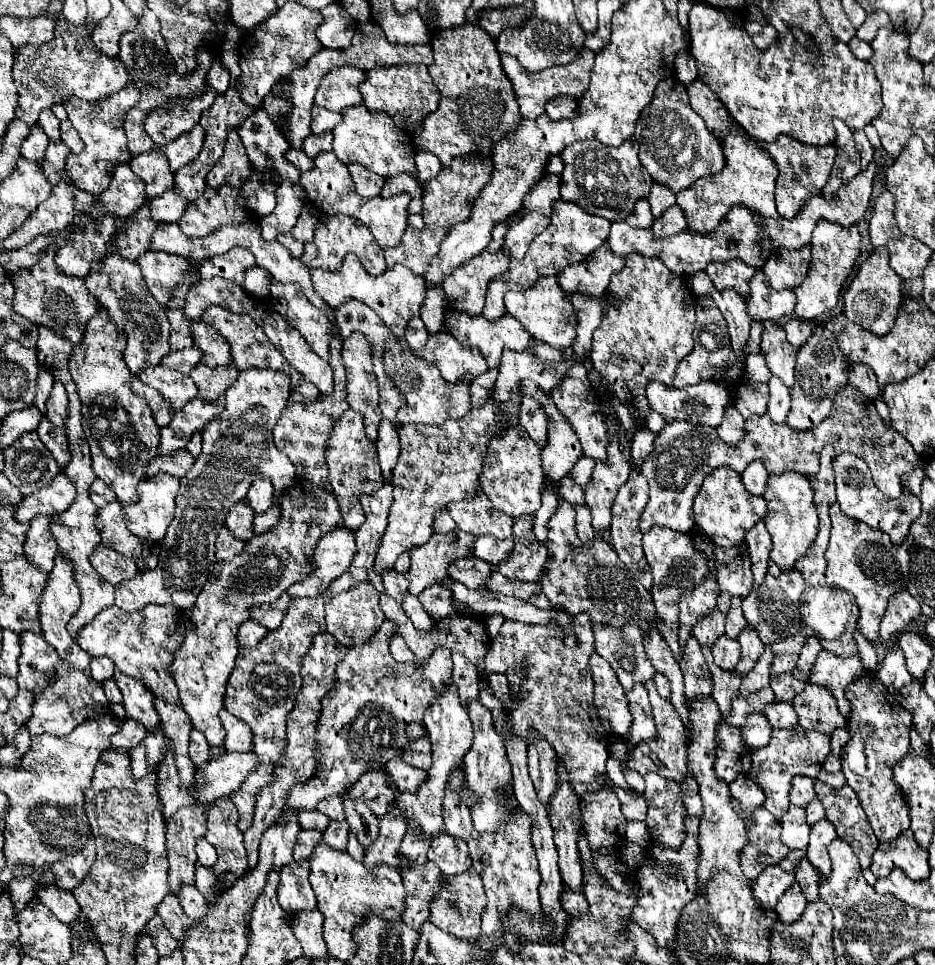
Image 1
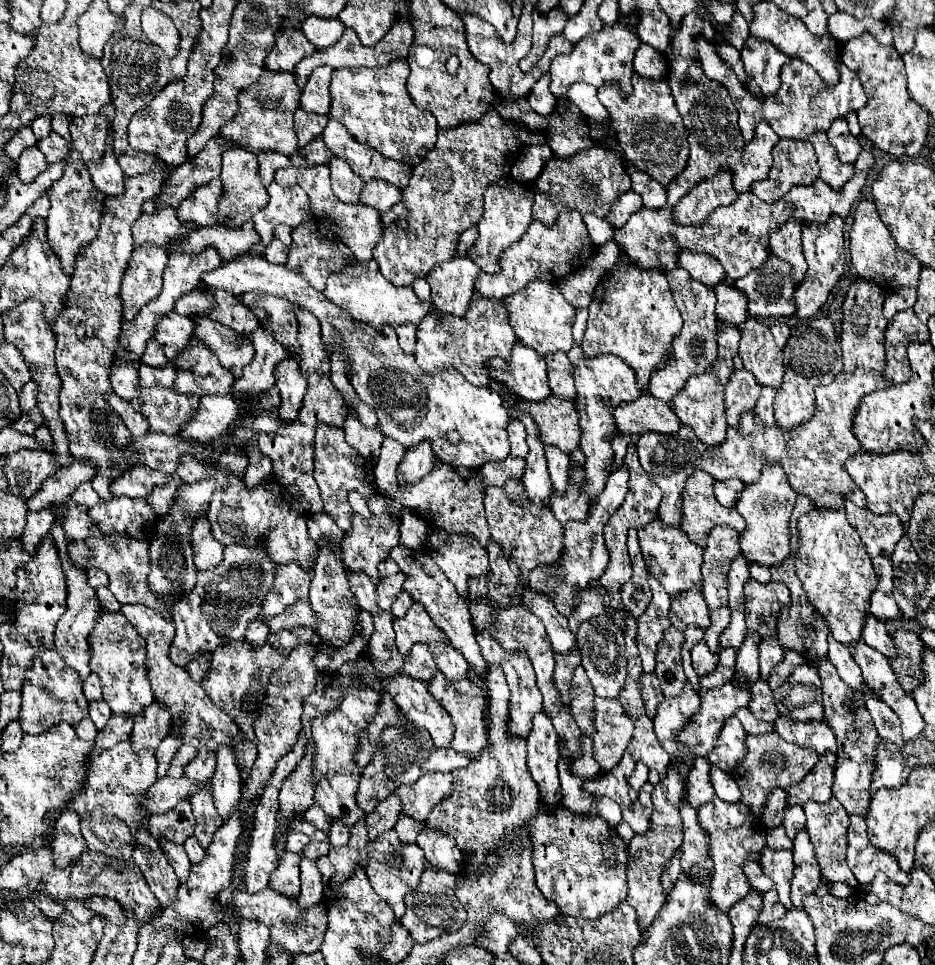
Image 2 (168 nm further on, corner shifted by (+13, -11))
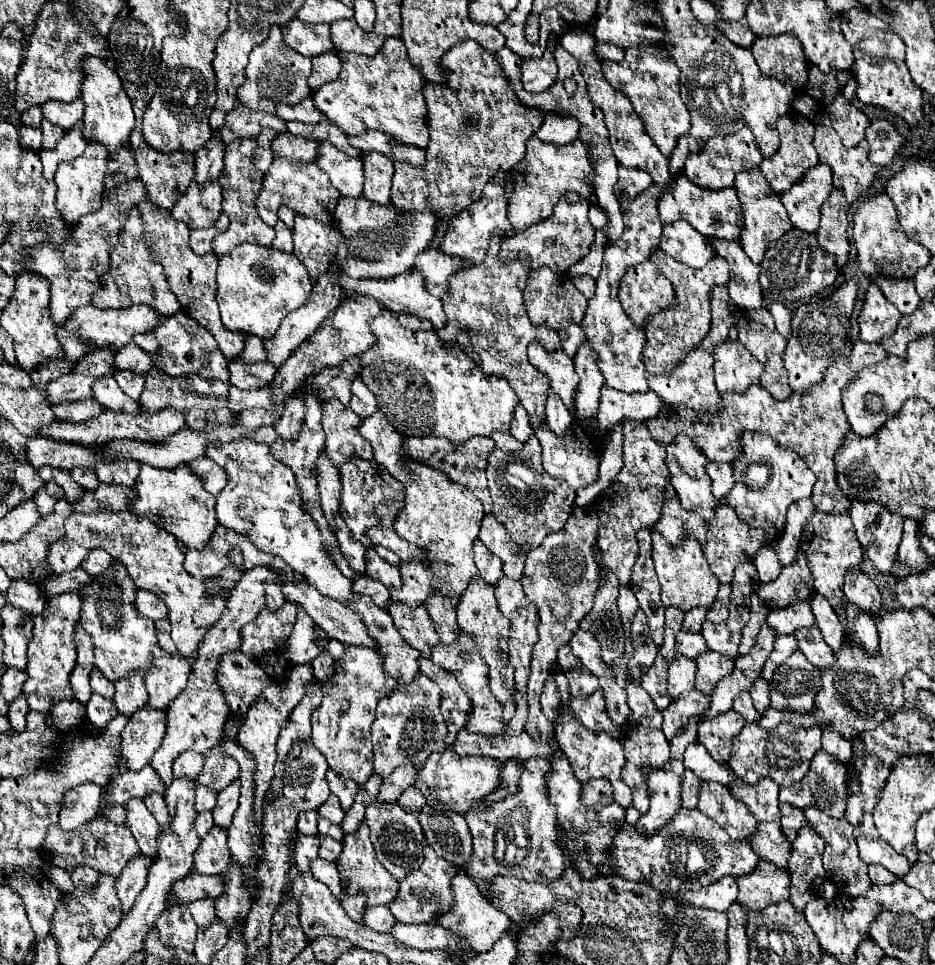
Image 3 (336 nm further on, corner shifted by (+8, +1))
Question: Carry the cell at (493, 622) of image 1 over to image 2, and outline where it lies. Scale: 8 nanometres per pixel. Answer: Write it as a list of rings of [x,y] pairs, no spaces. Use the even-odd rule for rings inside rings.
[[[477,632],[477,644],[481,646],[481,654],[485,658],[487,664],[497,664],[503,668],[505,672],[505,680],[507,680],[507,686],[511,690],[511,700],[509,700],[509,720],[507,720],[507,736],[513,738],[521,738],[521,740],[527,740],[531,728],[533,728],[533,716],[537,712],[543,710],[543,696],[541,696],[541,690],[537,688],[537,682],[535,682],[535,672],[533,672],[533,666],[529,662],[529,658],[521,652],[507,652],[503,650],[495,638],[489,634],[489,632]]]

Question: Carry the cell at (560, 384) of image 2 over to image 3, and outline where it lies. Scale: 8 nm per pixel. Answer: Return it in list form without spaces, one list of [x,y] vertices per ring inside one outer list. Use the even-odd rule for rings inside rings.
[[[570,324],[570,328],[564,328],[560,332],[560,338],[562,338],[562,350],[568,354],[568,356],[574,356],[578,346],[586,340],[586,336],[582,334],[582,328],[580,324]]]

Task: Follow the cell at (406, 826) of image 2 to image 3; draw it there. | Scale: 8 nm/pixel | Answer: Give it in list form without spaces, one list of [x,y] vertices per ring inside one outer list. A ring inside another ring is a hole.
[[[414,786],[406,788],[406,790],[400,794],[398,802],[400,802],[400,806],[402,806],[406,812],[410,812],[410,814],[414,814],[414,816],[418,816],[420,810],[422,810],[422,806],[426,804],[422,792],[418,792],[418,788],[414,788]]]

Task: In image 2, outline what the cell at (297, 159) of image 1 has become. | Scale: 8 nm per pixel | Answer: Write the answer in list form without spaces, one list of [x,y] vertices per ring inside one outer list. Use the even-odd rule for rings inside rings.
[[[259,152],[259,170],[261,170],[261,180],[265,186],[273,182],[273,176],[279,168],[289,168],[289,158],[277,152]]]

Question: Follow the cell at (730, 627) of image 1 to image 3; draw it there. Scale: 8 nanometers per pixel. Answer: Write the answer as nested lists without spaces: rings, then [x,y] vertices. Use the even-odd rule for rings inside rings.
[[[720,584],[718,596],[714,600],[714,604],[710,606],[710,610],[706,612],[706,618],[714,624],[720,624],[728,618],[728,600],[730,600],[730,584]]]

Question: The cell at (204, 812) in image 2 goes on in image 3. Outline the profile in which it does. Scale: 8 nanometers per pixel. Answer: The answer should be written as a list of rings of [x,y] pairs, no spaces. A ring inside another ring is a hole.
[[[220,746],[210,748],[204,752],[204,768],[198,776],[198,784],[204,784],[216,792],[230,786],[234,780],[238,780],[240,768],[230,754],[222,752]]]

